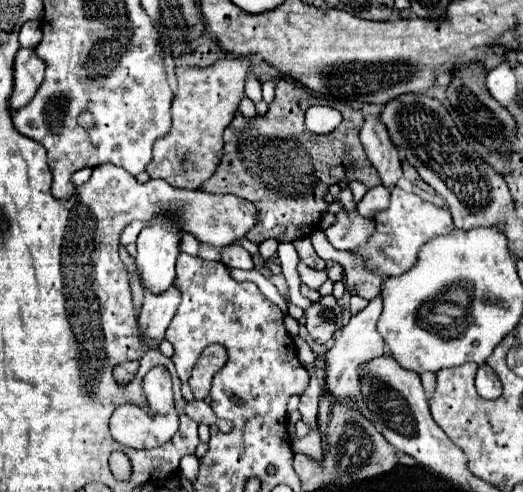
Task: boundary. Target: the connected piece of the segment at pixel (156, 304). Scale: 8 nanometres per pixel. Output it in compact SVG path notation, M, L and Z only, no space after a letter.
M172 284L168 290L158 294L144 290L144 304L140 310L140 328L146 340L154 342L156 346L160 344L172 316L176 314L180 298L182 296L176 284Z

